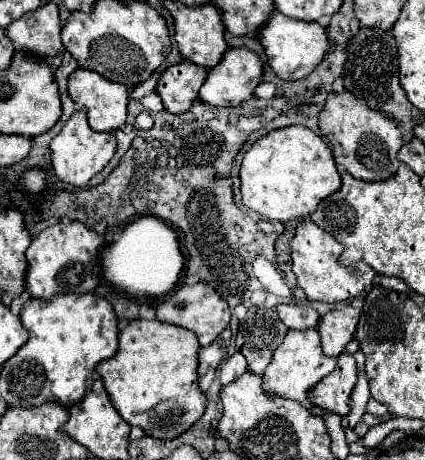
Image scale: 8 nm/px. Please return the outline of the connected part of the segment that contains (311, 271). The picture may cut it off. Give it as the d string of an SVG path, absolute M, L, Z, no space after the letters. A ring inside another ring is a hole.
M308 221L298 225L296 235L290 243L290 255L292 255L292 271L296 273L298 287L304 289L306 297L310 301L346 301L350 297L360 295L366 291L366 287L372 287L374 283L374 271L366 263L358 263L352 267L344 267L338 263L340 253L344 251L344 245L338 243L330 233L322 231L316 223Z

